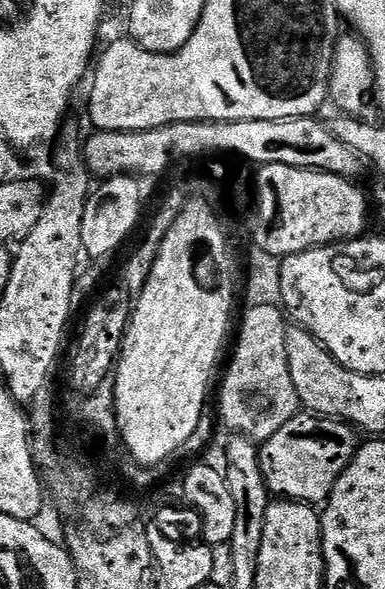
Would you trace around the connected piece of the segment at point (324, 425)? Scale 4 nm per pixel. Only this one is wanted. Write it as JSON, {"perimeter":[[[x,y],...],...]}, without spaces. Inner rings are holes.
{"perimeter":[[[301,411],[278,434],[259,445],[260,469],[268,483],[269,493],[286,500],[299,500],[305,504],[320,506],[327,501],[338,478],[356,456],[357,429],[343,420],[317,416]]]}

